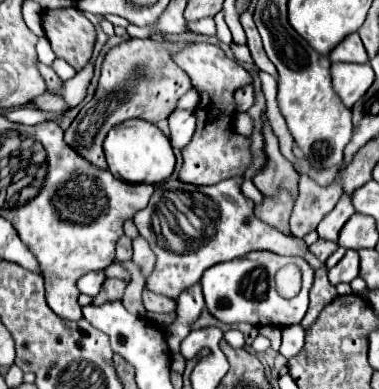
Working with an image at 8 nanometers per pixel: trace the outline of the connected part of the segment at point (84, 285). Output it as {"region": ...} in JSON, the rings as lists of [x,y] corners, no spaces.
{"region":[[[97,270],[97,272],[89,272],[89,274],[81,276],[77,282],[77,288],[87,296],[95,296],[95,294],[99,294],[103,282],[105,282],[105,274],[103,274],[103,270]]]}

